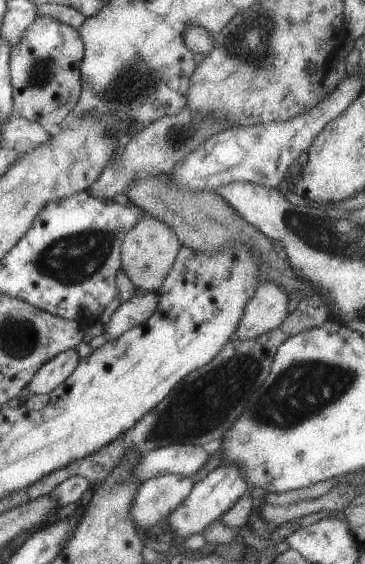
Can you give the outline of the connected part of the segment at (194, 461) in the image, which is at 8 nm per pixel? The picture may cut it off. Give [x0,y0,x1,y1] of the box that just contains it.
[132,444,209,482]

